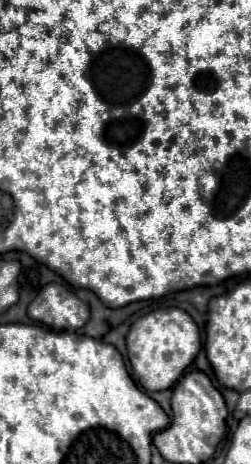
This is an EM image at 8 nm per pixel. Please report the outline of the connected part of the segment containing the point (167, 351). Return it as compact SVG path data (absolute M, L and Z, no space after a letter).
M169 306L153 310L133 322L127 334L127 356L135 376L145 390L167 390L171 388L185 368L195 360L201 348L201 336L195 320L181 308Z

